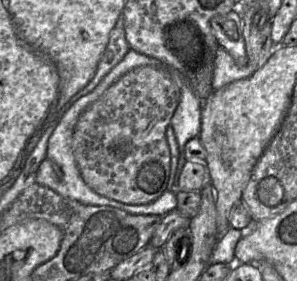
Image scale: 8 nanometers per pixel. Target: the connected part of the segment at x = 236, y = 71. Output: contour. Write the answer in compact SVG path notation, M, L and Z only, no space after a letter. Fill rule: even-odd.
M219 47L214 61L214 71L212 79L213 90L220 88L251 76L260 67L258 66L240 66L233 57L223 48Z

